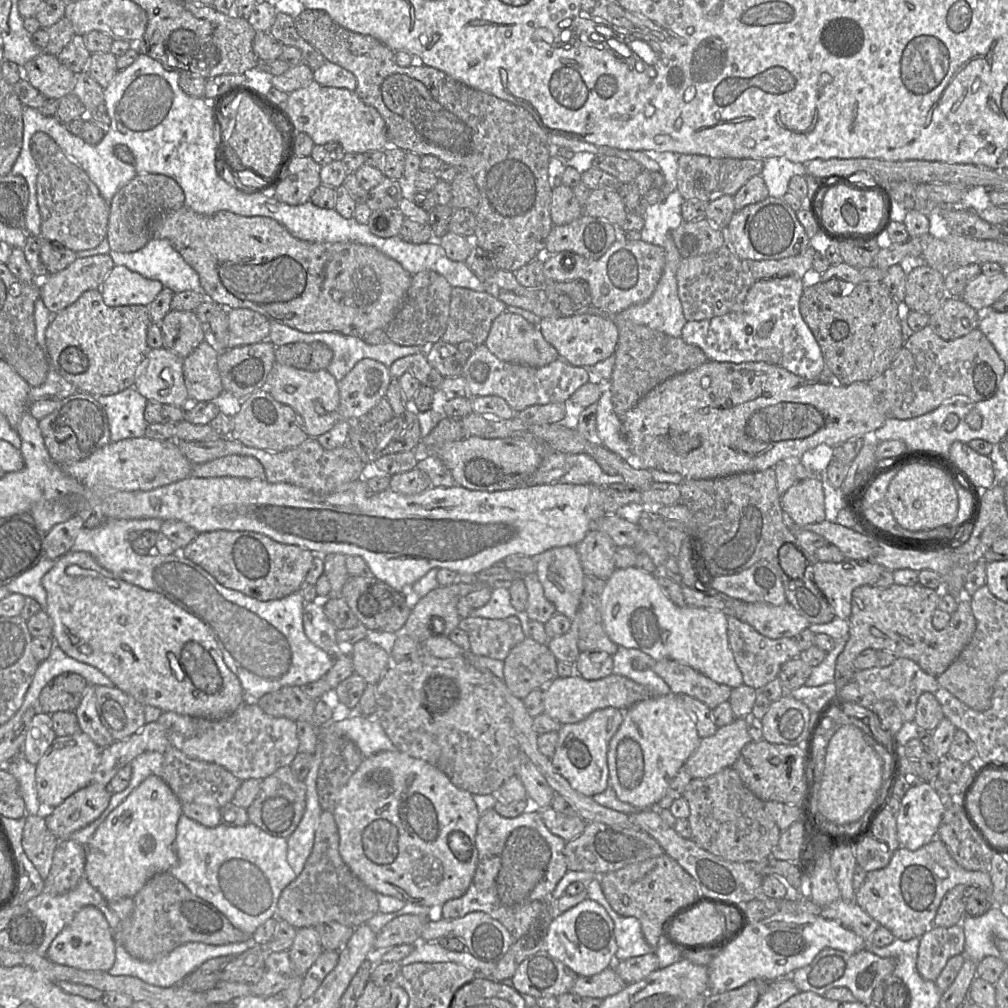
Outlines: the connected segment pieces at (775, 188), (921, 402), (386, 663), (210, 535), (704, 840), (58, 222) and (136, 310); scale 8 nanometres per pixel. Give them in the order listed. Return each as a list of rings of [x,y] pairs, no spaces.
[[[770,157],[763,162],[760,176],[765,181],[770,197],[783,198],[789,191],[789,181],[794,175],[807,175],[804,164],[793,163],[784,157]]]
[[[926,326],[914,332],[890,367],[868,384],[887,401],[888,417],[911,419],[929,413],[943,403],[961,402],[962,398],[978,402],[992,397],[1004,372],[1004,362],[979,329],[955,340],[944,340]]]
[[[366,639],[355,643],[350,655],[355,674],[363,677],[367,684],[377,684],[391,665],[390,655]]]
[[[226,530],[200,533],[181,552],[222,586],[259,601],[281,599],[301,589],[316,556],[305,548],[279,543],[257,532]]]
[[[724,768],[707,778],[692,778],[682,797],[687,801],[690,815],[687,818],[692,837],[699,847],[732,862],[761,861],[769,856],[778,844],[781,830],[768,815],[764,802],[757,798],[742,782],[739,774],[732,768]]]
[[[36,132],[30,140],[30,151],[39,169],[36,197],[41,216],[41,237],[50,242],[58,242],[74,252],[97,247],[107,237],[110,203],[101,196],[86,172],[73,159],[67,157],[49,135]]]
[[[100,289],[84,292],[73,304],[51,315],[45,332],[46,356],[51,370],[59,373],[81,393],[92,396],[114,395],[134,386],[136,371],[146,358],[150,347],[147,331],[151,324],[148,307],[125,305],[110,307],[104,303]]]

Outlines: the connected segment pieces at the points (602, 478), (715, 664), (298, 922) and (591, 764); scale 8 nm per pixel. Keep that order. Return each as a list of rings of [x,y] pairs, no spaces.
[[[588,454],[572,455],[572,467],[559,479],[562,484],[587,484],[599,487],[609,487],[611,484],[625,484],[621,475],[609,475]]]
[[[636,567],[617,568],[606,579],[601,594],[601,614],[604,629],[618,646],[639,649],[654,660],[671,659],[687,665],[718,684],[736,688],[743,684],[742,673],[735,662],[727,635],[727,616],[713,608],[680,607],[661,591],[656,575]]]
[[[322,811],[311,854],[302,872],[281,892],[276,917],[296,929],[331,922],[357,928],[378,912],[377,893],[357,878],[340,856],[339,832],[334,814]]]
[[[613,707],[599,709],[580,722],[562,724],[557,731],[558,741],[551,762],[576,791],[592,797],[609,786],[607,751],[610,740],[624,720],[624,711]]]

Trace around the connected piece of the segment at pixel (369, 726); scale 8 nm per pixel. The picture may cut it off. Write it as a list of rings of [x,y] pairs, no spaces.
[[[358,713],[352,718],[334,723],[334,731],[351,739],[364,757],[382,751],[397,750],[374,717]]]

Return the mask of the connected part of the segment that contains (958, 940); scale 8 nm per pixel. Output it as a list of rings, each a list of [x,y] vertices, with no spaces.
[[[962,926],[931,927],[920,937],[917,971],[922,978],[935,981],[949,959],[962,954],[965,935]]]

